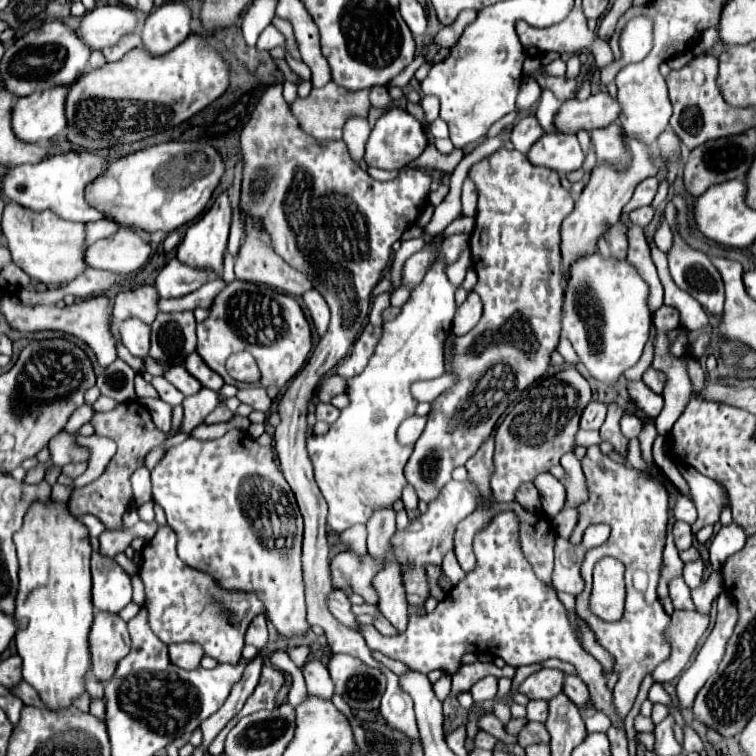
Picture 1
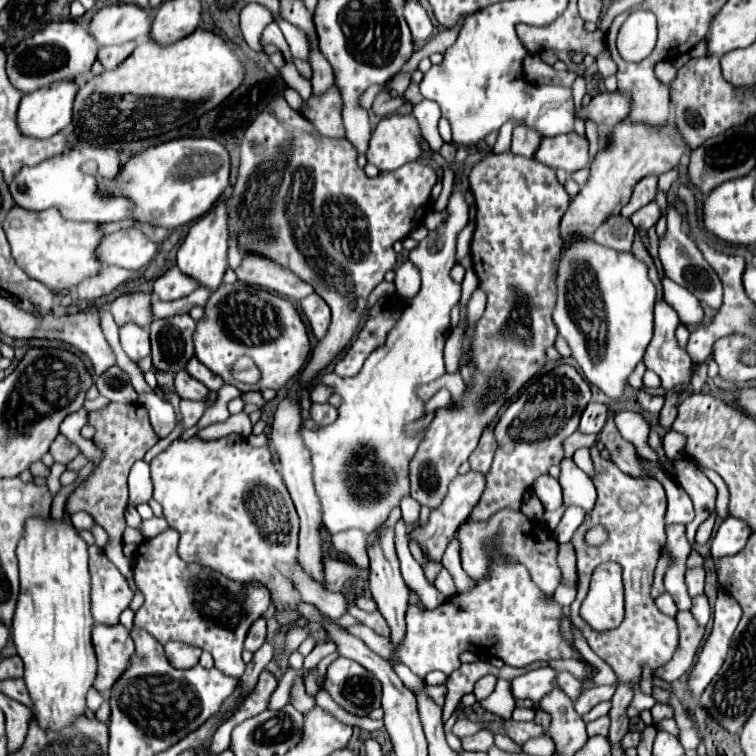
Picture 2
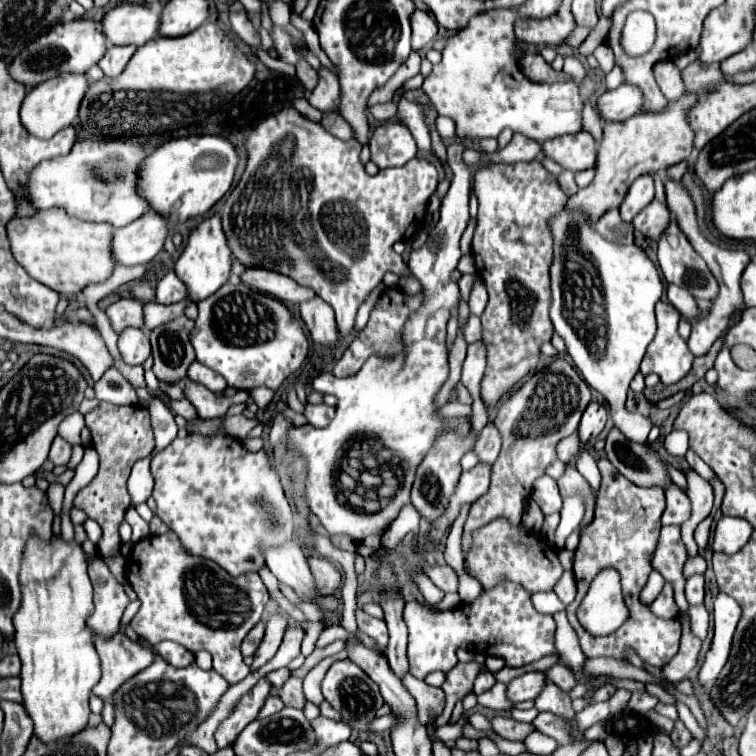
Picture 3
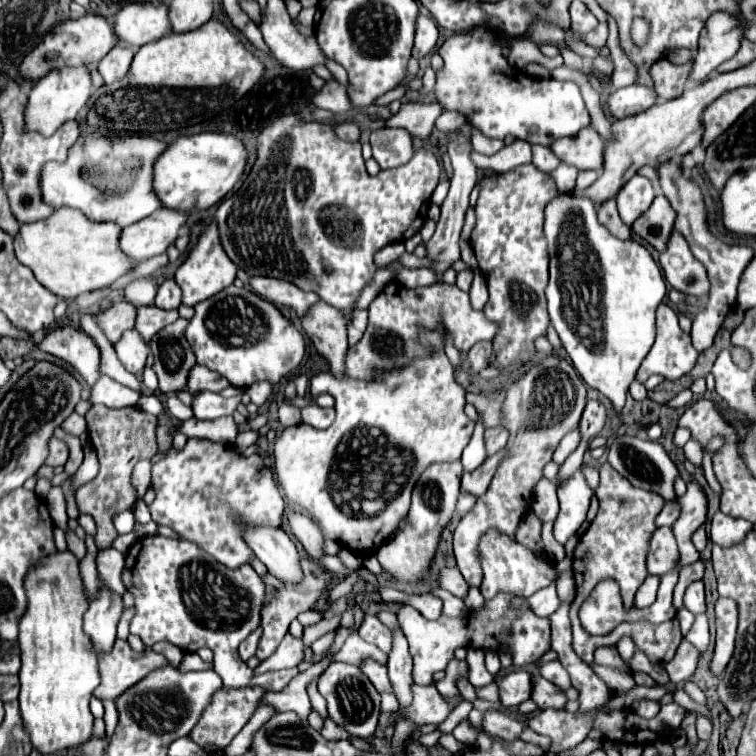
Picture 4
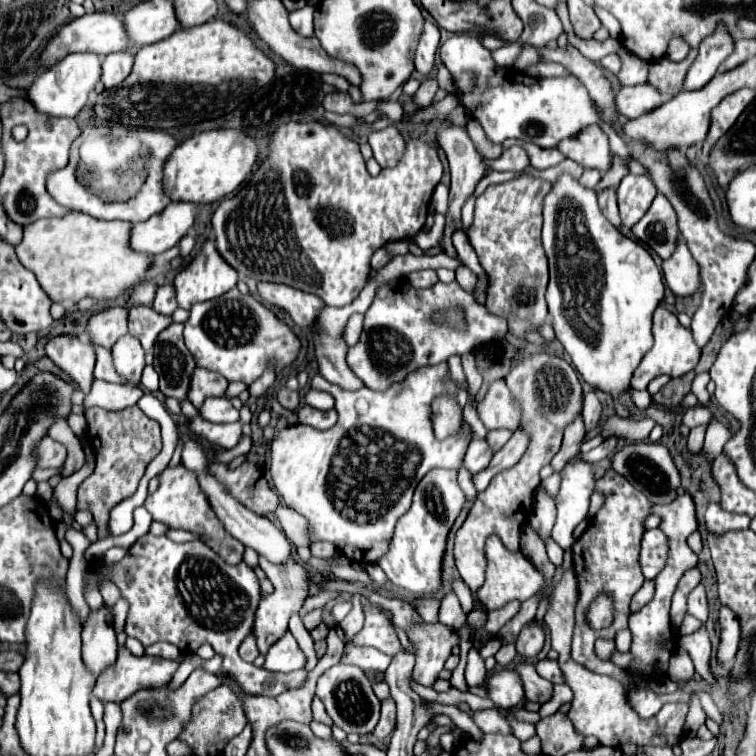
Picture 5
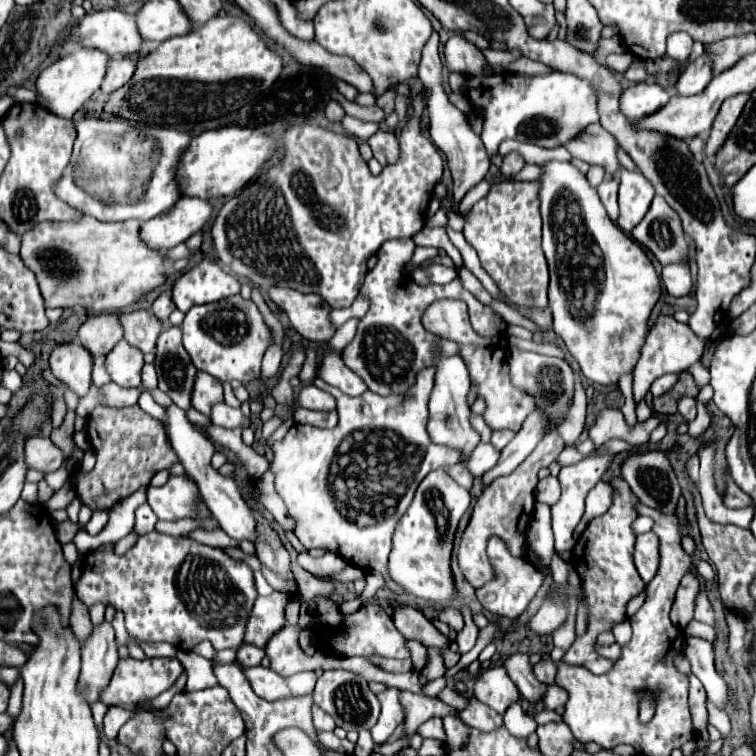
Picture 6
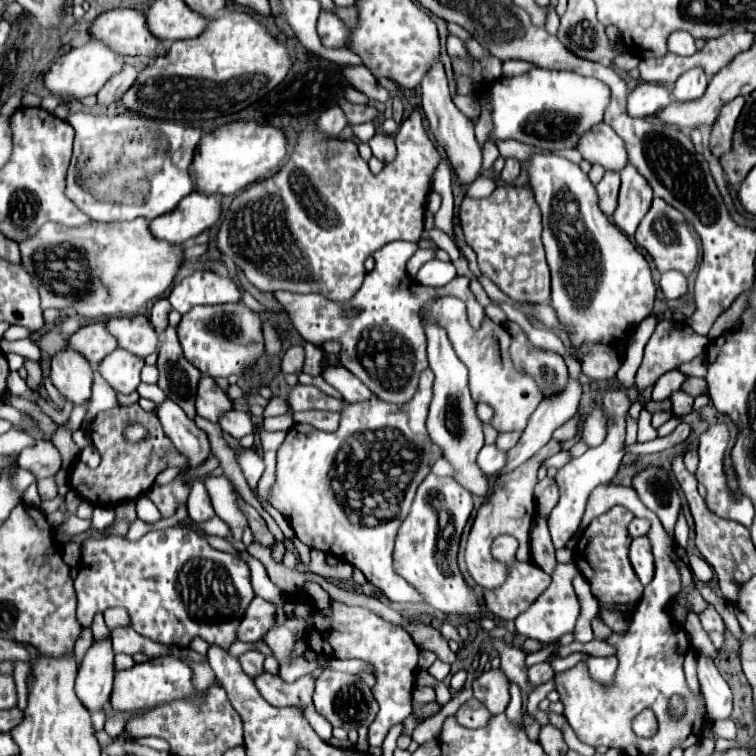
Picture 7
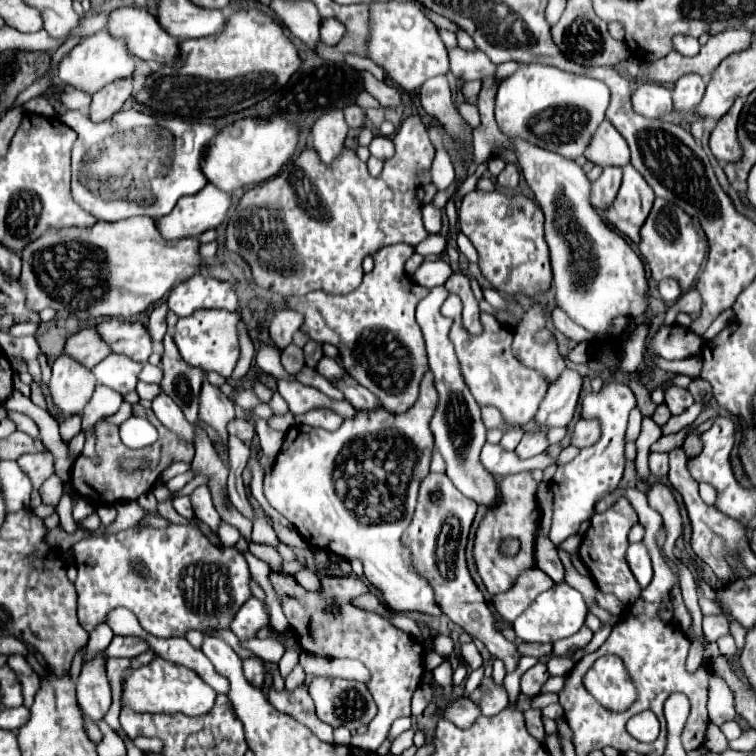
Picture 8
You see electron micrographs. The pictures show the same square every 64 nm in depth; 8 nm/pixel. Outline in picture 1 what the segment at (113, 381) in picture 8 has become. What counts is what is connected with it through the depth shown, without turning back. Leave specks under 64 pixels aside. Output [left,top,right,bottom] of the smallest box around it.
[120,318,150,356]

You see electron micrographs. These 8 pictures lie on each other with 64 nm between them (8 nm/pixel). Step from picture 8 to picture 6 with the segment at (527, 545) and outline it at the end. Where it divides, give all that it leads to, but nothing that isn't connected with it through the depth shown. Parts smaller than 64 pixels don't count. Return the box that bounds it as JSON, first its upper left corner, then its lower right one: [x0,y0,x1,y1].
[458,426,564,588]

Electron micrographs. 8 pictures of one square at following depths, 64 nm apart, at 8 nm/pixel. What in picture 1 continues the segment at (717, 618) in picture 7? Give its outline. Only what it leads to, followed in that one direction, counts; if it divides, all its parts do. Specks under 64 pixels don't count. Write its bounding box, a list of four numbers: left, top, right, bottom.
[684,560,704,590]

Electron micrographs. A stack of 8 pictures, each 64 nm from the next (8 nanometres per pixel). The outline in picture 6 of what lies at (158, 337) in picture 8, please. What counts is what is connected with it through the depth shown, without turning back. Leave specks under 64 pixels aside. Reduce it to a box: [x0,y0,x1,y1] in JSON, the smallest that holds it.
[152,292,176,326]

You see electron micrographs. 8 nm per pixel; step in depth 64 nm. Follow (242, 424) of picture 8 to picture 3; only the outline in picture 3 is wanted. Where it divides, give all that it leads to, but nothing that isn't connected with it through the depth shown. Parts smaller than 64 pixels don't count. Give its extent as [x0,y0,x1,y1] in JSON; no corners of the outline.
[184,378,248,418]

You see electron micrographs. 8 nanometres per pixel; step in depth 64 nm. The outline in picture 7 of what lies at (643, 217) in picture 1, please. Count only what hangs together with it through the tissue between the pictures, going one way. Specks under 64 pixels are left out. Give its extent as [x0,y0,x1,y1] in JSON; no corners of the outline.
[634,198,700,278]

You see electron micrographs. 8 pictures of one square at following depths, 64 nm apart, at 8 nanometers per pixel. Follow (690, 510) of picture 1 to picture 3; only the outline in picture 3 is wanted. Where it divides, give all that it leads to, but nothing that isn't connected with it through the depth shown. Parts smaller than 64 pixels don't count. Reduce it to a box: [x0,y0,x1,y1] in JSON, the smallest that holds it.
[662,484,690,524]

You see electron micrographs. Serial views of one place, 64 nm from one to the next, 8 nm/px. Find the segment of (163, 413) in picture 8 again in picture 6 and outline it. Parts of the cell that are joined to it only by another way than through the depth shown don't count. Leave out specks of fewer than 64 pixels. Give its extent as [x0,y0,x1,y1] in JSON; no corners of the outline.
[166,404,256,542]

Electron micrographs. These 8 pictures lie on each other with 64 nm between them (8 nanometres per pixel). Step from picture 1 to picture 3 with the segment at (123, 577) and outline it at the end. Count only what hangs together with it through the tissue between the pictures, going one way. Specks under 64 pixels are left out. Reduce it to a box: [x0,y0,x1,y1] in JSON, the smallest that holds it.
[82,539,130,638]

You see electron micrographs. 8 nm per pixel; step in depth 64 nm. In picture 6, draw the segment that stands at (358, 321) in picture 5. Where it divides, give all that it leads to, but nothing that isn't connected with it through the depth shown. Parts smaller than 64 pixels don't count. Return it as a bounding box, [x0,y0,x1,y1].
[328,318,358,350]

